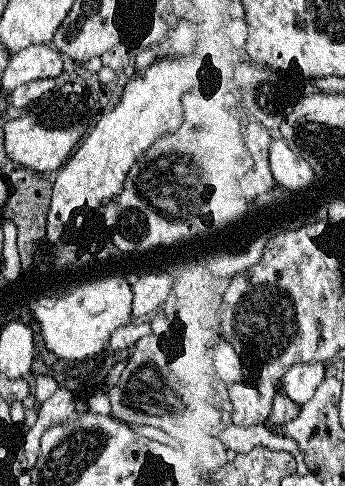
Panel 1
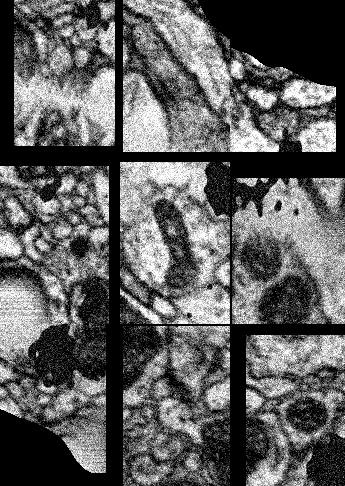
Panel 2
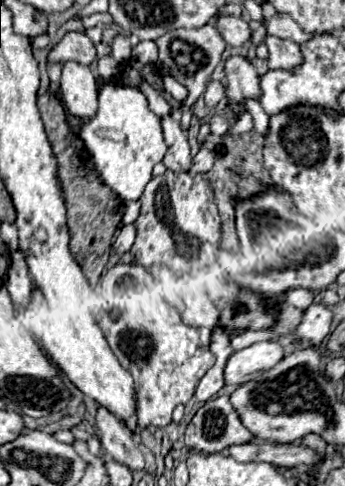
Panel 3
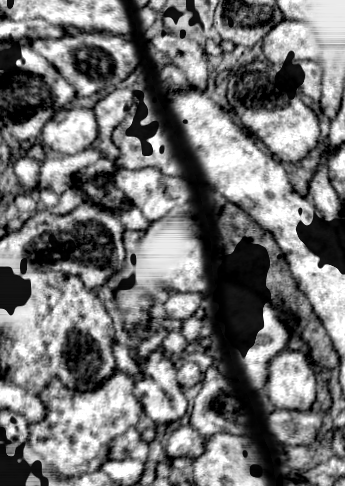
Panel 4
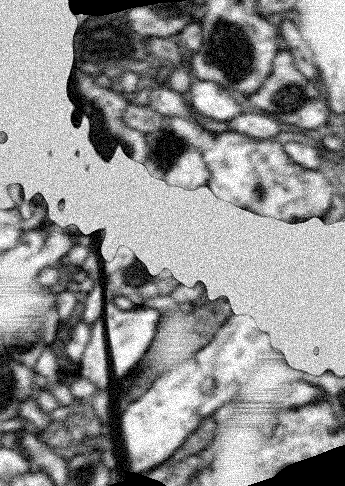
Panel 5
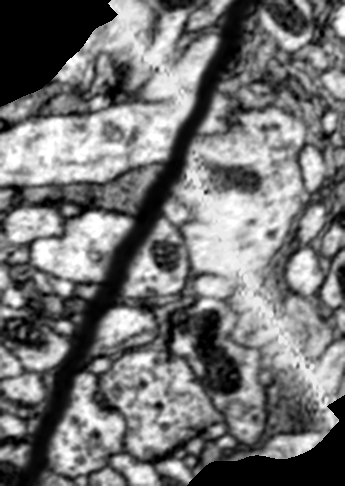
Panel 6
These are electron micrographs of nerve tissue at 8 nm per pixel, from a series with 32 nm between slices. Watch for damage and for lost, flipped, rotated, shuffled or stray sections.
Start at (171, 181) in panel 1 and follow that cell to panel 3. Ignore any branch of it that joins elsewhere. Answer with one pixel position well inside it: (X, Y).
(163, 357)

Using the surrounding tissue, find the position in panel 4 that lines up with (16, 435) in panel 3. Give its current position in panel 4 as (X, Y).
(268, 37)

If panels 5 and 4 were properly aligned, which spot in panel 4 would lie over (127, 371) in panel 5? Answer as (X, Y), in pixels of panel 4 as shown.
(277, 316)

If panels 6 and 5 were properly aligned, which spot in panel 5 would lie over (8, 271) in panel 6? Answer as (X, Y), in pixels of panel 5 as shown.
(65, 386)

